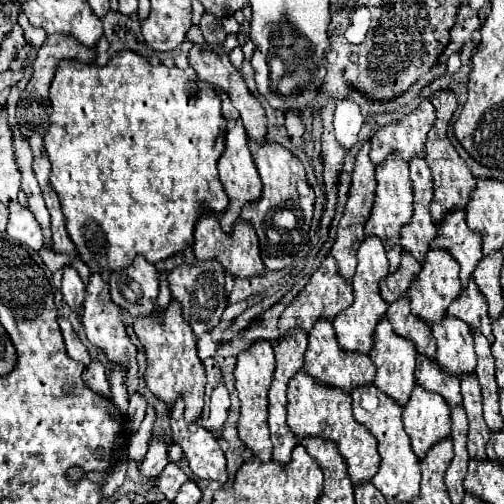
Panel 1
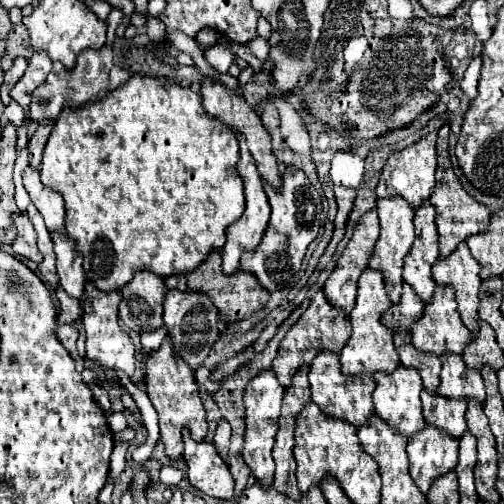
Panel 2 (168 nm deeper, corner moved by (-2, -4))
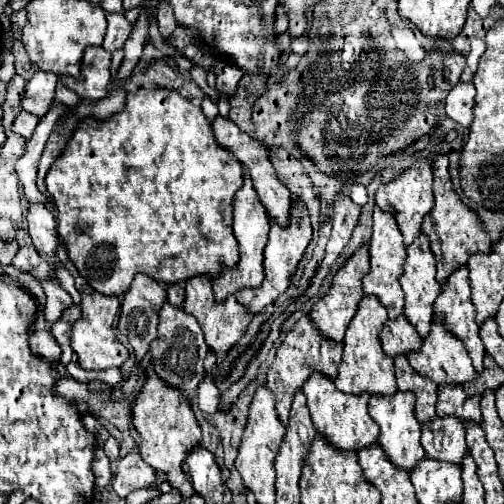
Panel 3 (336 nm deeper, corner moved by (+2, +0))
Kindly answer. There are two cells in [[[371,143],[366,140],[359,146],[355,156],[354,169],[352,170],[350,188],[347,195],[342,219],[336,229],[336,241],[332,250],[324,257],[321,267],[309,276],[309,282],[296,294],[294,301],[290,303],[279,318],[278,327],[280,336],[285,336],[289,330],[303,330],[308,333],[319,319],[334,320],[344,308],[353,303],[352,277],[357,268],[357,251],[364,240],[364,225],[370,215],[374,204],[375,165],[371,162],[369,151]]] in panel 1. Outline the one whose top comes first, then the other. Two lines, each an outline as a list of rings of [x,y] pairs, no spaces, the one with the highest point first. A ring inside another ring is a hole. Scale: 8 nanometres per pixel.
[[[366,140],[364,144],[359,146],[358,153],[355,156],[354,169],[352,170],[350,188],[347,195],[346,203],[342,219],[338,223],[336,229],[336,241],[332,245],[332,250],[329,252],[336,259],[338,269],[346,279],[351,280],[357,268],[357,251],[364,240],[365,232],[364,225],[370,215],[372,204],[374,204],[375,187],[375,165],[371,162],[369,151],[371,143]]]
[[[328,253],[321,262],[321,267],[309,276],[309,282],[296,294],[294,301],[290,303],[279,318],[278,327],[280,336],[285,336],[289,330],[303,330],[308,333],[319,319],[334,320],[344,308],[353,303],[352,280],[341,275],[336,259]]]

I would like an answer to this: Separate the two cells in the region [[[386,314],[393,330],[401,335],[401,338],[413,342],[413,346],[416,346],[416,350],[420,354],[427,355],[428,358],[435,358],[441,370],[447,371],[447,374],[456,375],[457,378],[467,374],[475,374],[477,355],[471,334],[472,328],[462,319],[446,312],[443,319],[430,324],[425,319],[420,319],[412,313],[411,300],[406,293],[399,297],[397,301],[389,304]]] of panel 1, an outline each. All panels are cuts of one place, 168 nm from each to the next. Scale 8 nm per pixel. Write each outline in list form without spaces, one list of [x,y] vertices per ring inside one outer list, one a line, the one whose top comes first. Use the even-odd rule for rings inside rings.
[[[408,294],[390,303],[386,311],[389,323],[401,338],[408,339],[416,346],[417,352],[435,358],[437,342],[432,336],[431,324],[412,313]]]
[[[446,312],[443,319],[431,324],[431,329],[437,342],[435,361],[441,370],[456,375],[457,378],[475,374],[477,355],[472,328],[462,319]]]

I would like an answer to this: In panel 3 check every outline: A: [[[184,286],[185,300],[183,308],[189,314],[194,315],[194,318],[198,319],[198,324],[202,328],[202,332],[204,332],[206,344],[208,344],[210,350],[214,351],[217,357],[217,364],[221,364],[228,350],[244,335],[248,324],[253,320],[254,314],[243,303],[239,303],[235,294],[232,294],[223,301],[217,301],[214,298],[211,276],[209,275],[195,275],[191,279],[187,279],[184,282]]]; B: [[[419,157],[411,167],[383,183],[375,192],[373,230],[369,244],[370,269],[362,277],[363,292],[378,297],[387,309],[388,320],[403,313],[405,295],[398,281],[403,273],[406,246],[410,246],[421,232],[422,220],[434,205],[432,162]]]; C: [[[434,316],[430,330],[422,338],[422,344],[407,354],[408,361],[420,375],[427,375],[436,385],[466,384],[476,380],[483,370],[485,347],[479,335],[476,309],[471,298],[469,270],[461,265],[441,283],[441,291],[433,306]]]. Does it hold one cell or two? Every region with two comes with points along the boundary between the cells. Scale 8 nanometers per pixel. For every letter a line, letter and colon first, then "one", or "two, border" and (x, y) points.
A: one
B: two, border (375, 206), (380, 206), (393, 215), (403, 236), (402, 240), (405, 246)
C: two, border (434, 314), (436, 317), (442, 318), (448, 329), (464, 344), (472, 366), (477, 372)

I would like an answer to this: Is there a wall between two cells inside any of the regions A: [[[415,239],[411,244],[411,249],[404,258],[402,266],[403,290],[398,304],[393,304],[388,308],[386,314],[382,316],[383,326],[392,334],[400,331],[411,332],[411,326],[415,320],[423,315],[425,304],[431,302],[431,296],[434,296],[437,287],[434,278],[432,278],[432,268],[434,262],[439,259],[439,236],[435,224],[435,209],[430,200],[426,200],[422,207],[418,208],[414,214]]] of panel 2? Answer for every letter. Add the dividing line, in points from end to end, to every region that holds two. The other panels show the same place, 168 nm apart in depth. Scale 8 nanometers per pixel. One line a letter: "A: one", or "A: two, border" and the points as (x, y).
A: two, border (403, 284), (406, 283), (424, 304)

